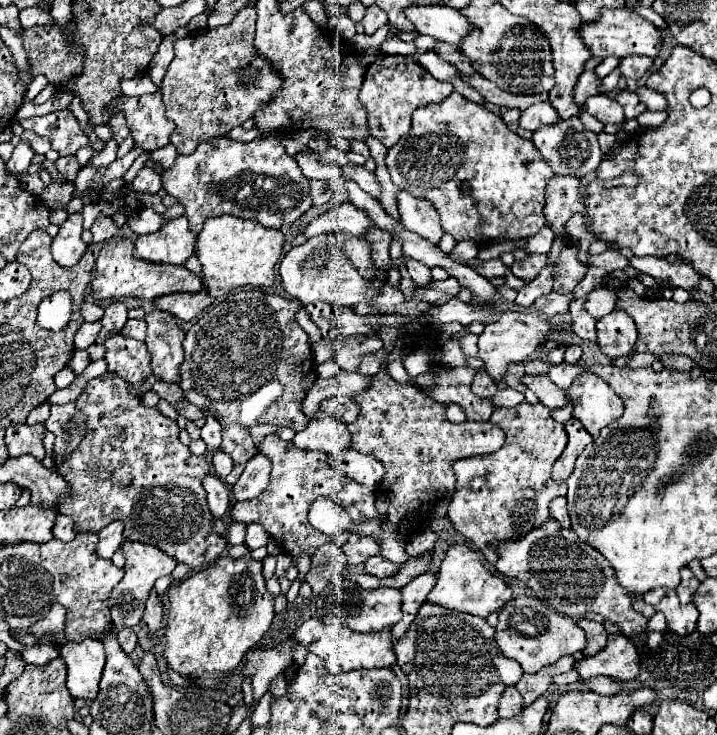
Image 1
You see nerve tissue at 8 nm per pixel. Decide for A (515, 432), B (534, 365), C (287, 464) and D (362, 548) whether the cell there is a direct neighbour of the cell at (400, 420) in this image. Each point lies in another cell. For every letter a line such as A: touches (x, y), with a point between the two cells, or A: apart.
A: touches (476, 455)
B: apart
C: touches (374, 506)
D: touches (371, 539)

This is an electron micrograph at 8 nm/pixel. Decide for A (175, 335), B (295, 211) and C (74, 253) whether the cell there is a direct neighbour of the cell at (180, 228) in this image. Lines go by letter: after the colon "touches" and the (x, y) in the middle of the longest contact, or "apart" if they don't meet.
A: apart
B: touches (188, 225)
C: apart

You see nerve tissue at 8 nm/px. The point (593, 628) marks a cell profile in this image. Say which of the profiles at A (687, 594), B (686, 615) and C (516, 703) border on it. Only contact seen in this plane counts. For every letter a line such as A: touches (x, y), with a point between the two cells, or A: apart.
A: apart
B: apart
C: apart

